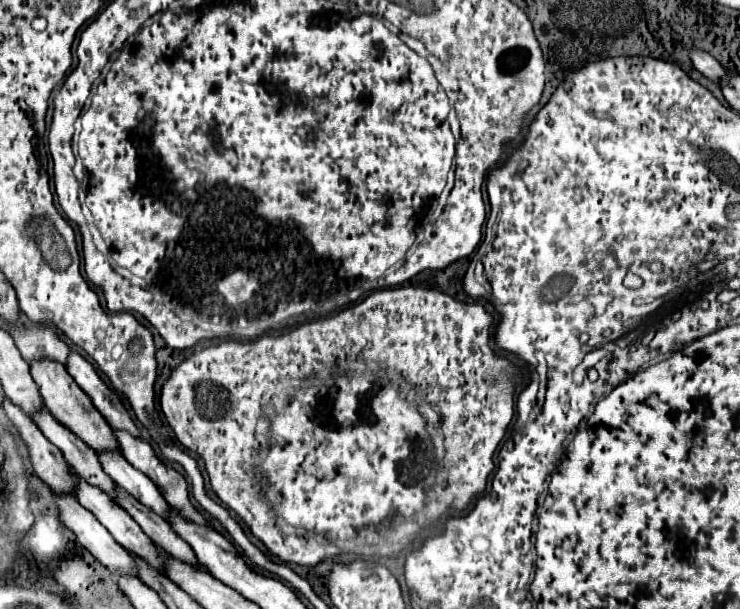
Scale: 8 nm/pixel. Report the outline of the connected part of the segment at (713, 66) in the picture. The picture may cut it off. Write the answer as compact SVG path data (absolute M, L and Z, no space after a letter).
M692 49L690 51L690 59L692 59L692 65L708 79L712 81L718 81L720 77L724 77L724 67L706 51L700 51L700 49Z

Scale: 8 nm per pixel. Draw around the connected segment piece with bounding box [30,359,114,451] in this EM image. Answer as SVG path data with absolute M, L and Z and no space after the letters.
M34 359L30 363L30 375L34 379L34 383L38 385L38 391L44 399L46 409L60 421L66 423L66 427L70 427L76 435L80 435L84 439L84 443L88 443L94 451L98 451L98 447L114 447L114 435L110 435L110 425L108 421L94 411L94 405L90 403L88 395L82 393L82 389L74 383L74 379L68 375L66 367L54 359Z

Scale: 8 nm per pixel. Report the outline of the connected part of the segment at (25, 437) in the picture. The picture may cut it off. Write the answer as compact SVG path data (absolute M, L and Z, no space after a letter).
M4 397L4 413L12 421L12 425L18 429L18 435L28 447L30 461L34 467L34 473L48 483L54 491L72 491L74 483L70 483L70 465L66 463L62 451L54 447L44 433L38 429L38 425L10 399Z

